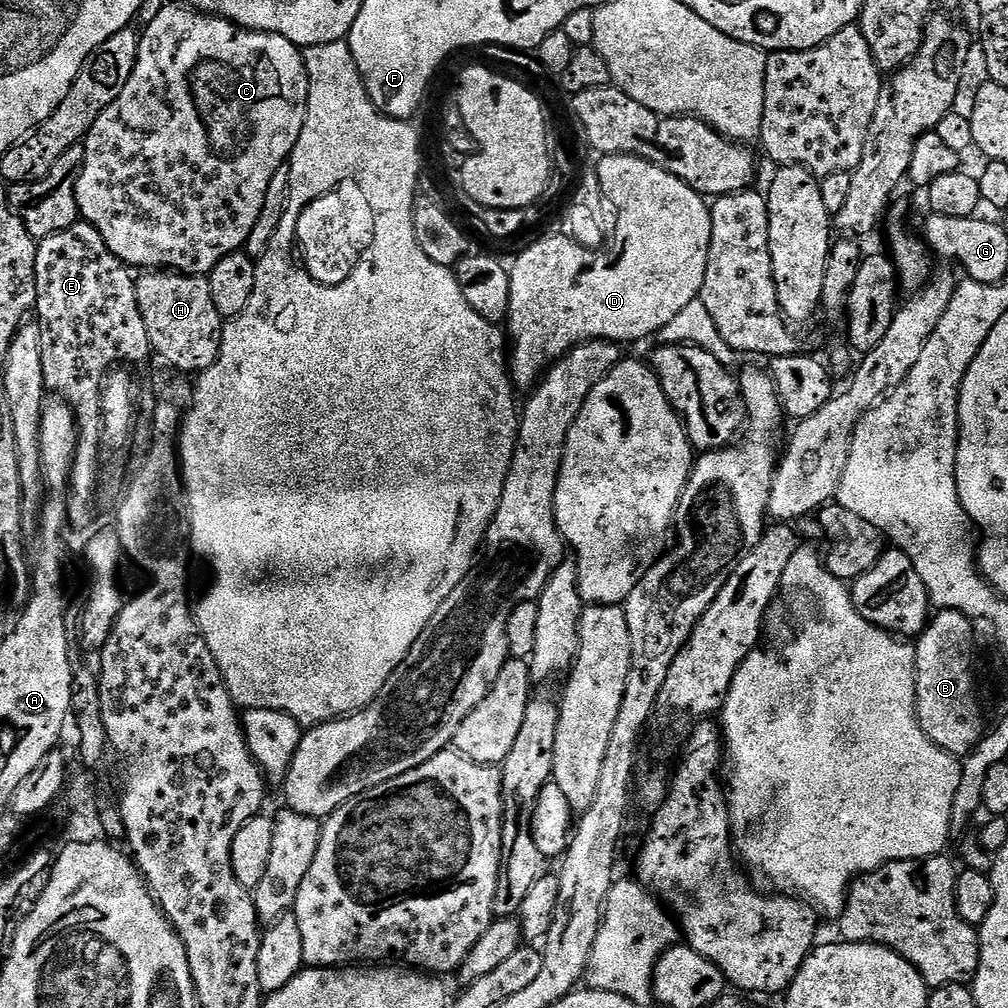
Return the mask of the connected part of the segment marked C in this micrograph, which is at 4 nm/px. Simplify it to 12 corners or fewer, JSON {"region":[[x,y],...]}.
{"region":[[165,3],[79,219],[129,269],[241,251],[308,113],[302,49]]}

